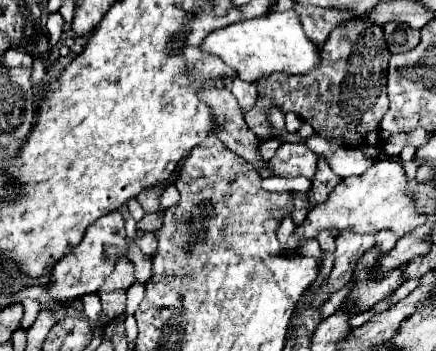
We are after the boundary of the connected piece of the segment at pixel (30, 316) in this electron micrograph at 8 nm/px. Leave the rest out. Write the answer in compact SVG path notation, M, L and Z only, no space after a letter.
M33 299L23 301L23 307L25 307L25 315L23 315L23 321L21 321L19 327L29 329L29 325L35 321L35 317L37 317L37 313L39 313L39 301L33 301Z

